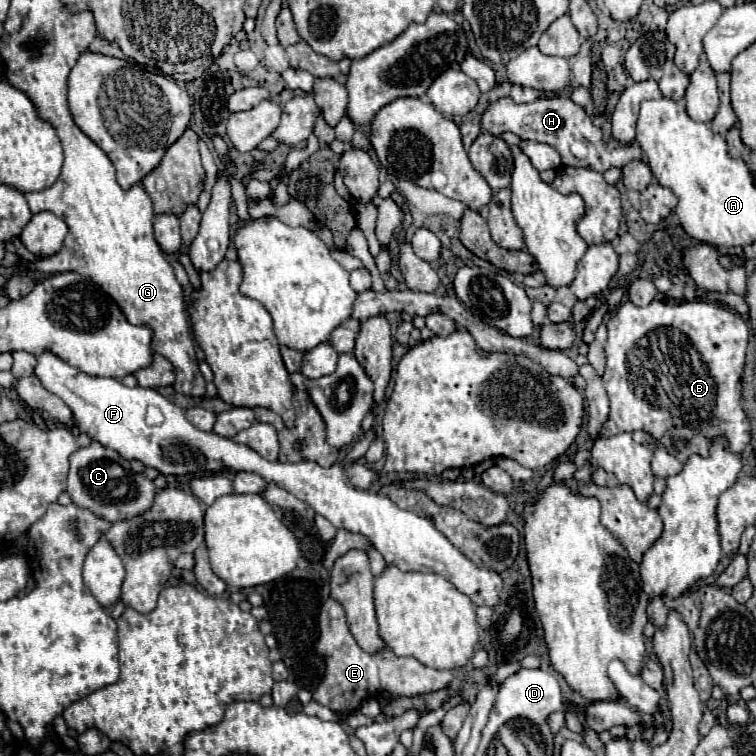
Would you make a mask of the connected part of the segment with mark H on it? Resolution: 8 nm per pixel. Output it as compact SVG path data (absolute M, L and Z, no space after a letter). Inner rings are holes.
M566 94L542 96L532 104L516 104L512 98L498 98L496 102L490 104L490 108L482 116L482 132L490 134L514 132L526 140L534 138L536 142L546 142L560 152L564 164L592 168L598 172L606 172L612 166L620 168L626 162L640 158L640 146L608 148L602 130L594 126L592 118L584 112L584 108L574 104Z

